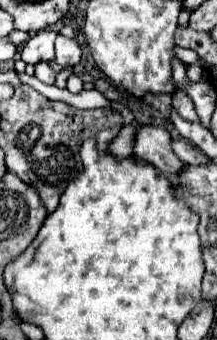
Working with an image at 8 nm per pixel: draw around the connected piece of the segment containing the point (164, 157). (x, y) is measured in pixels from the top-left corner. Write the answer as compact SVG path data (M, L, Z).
M141 125L137 129L133 153L169 175L179 173L183 167L183 163L175 159L175 153L171 151L171 135L157 125Z

